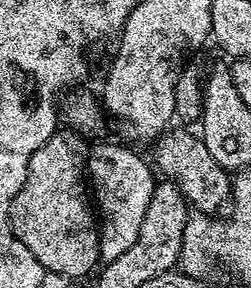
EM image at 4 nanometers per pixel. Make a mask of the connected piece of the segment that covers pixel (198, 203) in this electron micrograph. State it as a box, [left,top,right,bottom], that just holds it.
[155,127,233,214]

